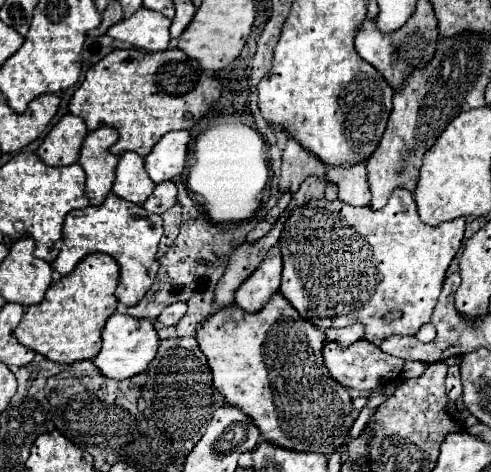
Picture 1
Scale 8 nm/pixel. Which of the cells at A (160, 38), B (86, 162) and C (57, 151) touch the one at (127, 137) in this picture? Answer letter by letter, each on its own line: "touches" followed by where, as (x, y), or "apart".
A: touches (149, 51)
B: touches (116, 134)
C: touches (81, 119)

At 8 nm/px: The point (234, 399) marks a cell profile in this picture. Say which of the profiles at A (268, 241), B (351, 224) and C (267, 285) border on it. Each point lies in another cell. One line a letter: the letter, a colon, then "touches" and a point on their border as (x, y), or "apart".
A: touches (227, 306)
B: touches (299, 313)
C: touches (256, 311)

